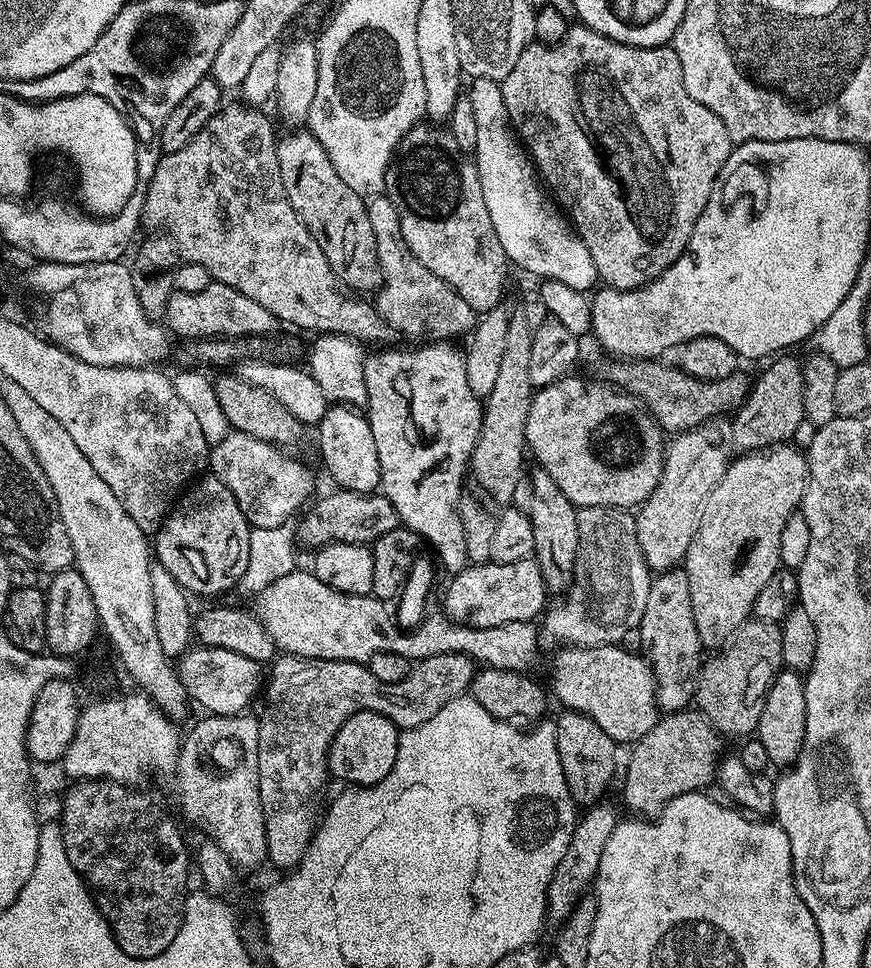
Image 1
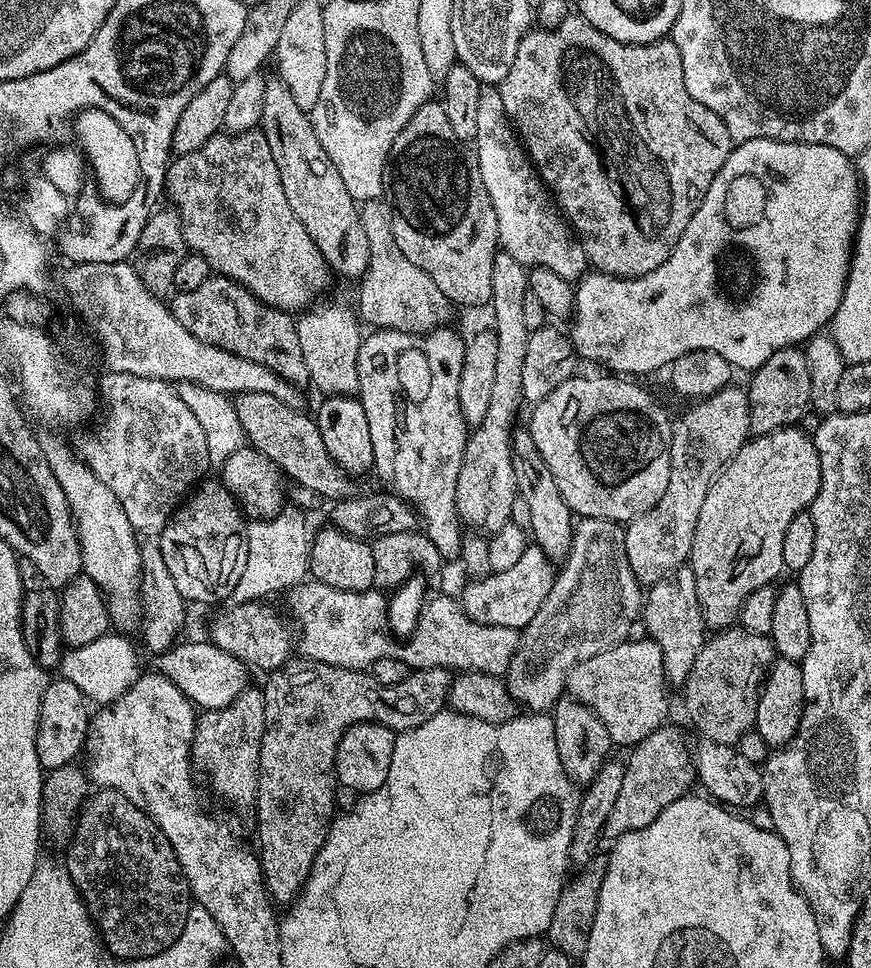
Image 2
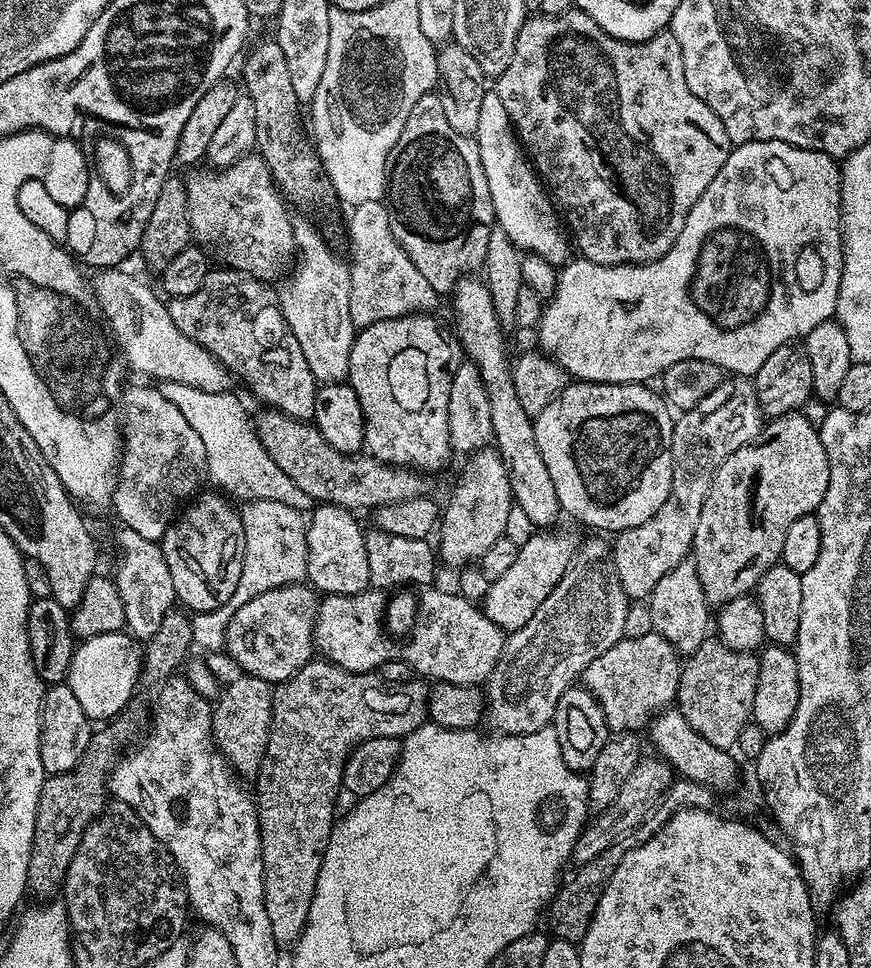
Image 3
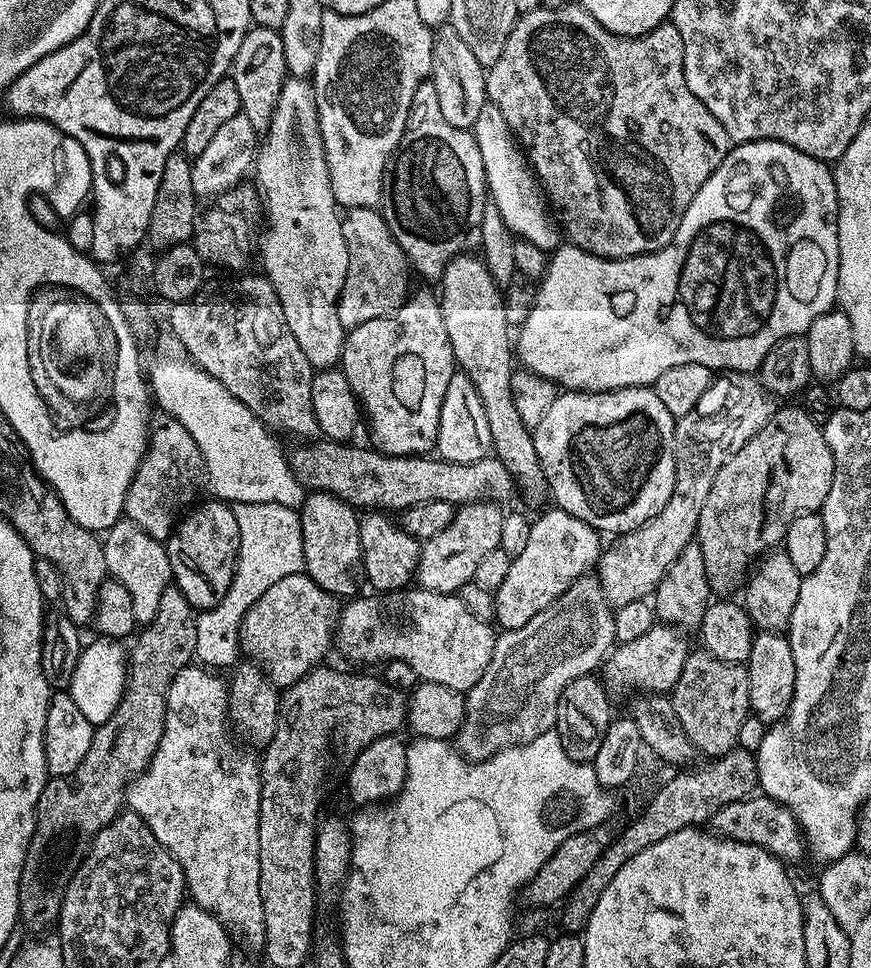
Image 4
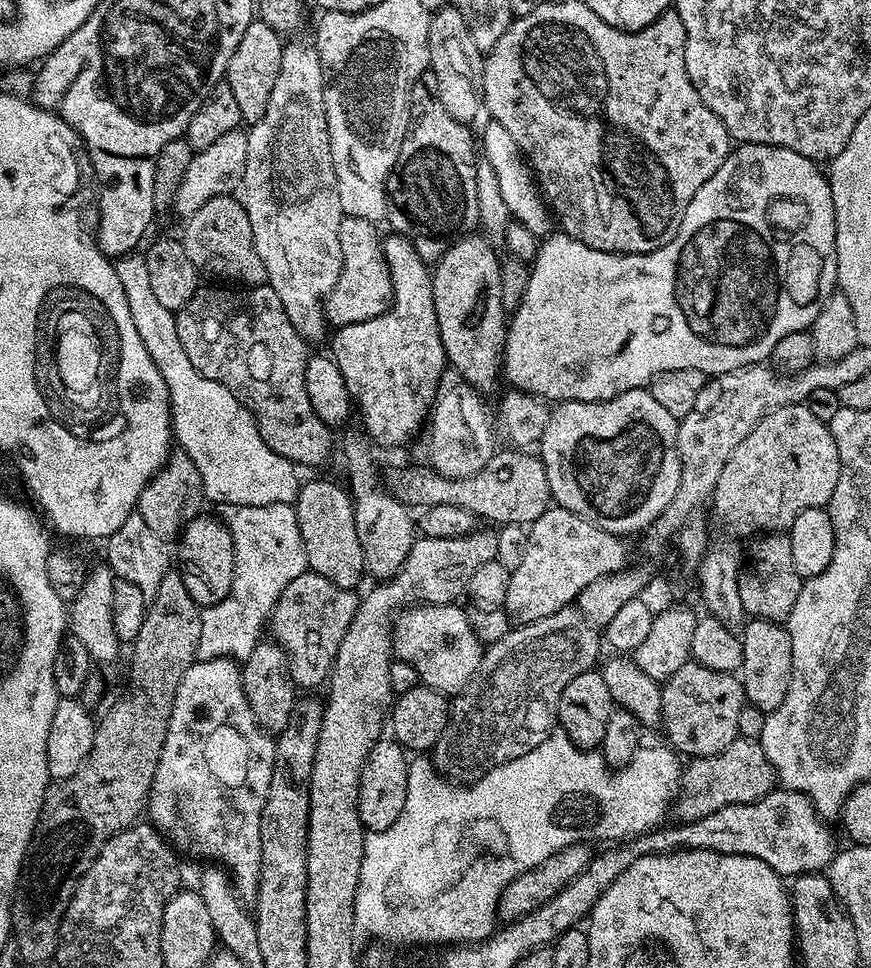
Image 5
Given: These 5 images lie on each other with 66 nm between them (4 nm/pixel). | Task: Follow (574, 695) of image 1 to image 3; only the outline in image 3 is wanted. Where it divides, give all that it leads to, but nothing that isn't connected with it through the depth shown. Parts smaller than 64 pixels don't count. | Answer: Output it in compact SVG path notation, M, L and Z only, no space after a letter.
M653 630L642 638L622 639L610 646L606 654L598 654L598 658L594 658L594 662L590 662L582 674L582 687L602 706L609 733L639 733L640 728L647 729L651 725L653 716L657 716L675 701L681 667L681 653Z

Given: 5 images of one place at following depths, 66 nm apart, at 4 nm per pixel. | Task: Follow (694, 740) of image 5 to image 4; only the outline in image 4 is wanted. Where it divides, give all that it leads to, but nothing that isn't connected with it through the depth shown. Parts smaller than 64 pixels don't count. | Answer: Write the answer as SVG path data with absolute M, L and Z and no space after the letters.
M703 650L689 651L686 658L686 666L682 666L682 674L670 693L670 699L674 706L674 714L678 714L678 722L682 724L682 730L686 738L697 750L697 753L705 757L715 758L724 756L738 745L738 730L742 730L742 722L750 715L750 682L748 670L744 664L731 664L714 658Z

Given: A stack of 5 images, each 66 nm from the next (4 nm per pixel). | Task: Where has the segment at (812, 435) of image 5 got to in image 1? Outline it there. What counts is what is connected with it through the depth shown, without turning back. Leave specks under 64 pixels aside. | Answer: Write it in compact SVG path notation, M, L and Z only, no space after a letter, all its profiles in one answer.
M785 442L782 444L775 444L773 448L766 448L759 452L737 455L735 459L729 463L728 469L722 474L718 486L714 486L714 490L710 490L710 494L702 506L702 518L698 522L698 530L694 534L694 542L690 542L690 550L686 550L682 561L684 573L690 582L690 606L694 606L694 626L698 626L698 638L705 649L719 649L731 640L732 636L743 624L748 623L750 617L753 615L752 607L754 606L754 602L758 598L758 594L762 594L762 586L766 586L766 582L770 582L770 578L774 578L774 574L781 571L782 565L780 563L780 555L778 554L778 545L780 544L782 530L786 526L786 518L790 518L790 514L797 512L801 505L803 505L804 491L807 485L807 455L805 455L799 447Z

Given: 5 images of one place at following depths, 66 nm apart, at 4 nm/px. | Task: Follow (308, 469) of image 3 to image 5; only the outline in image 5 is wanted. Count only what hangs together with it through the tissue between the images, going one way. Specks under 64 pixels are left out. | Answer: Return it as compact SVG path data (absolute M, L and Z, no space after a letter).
M528 450L497 451L482 470L470 477L448 479L431 466L425 468L396 468L387 473L386 487L396 499L416 510L423 510L435 504L462 506L470 510L481 521L489 520L492 526L505 524L534 523L553 503L550 482L539 455Z

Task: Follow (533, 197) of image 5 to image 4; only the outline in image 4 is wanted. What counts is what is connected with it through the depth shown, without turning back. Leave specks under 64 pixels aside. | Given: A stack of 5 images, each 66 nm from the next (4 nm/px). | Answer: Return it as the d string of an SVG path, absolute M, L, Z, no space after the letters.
M490 102L484 104L478 113L478 122L474 122L470 131L478 142L478 154L482 154L484 180L488 183L487 195L491 203L498 206L498 211L506 221L506 226L510 226L512 235L526 242L534 242L534 246L546 253L561 247L562 229L557 217L545 197L539 180L536 179L536 173L528 163L524 149L510 130L506 117L502 115L502 110L498 110L498 106Z

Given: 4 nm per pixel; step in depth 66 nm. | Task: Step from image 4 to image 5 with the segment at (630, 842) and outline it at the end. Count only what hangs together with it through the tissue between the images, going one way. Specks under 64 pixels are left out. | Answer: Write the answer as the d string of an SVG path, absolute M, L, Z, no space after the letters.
M738 738L726 750L709 756L697 756L683 765L680 775L680 787L674 801L674 812L677 812L683 823L689 824L722 806L749 804L777 787L776 772L770 766L770 758L755 740Z

